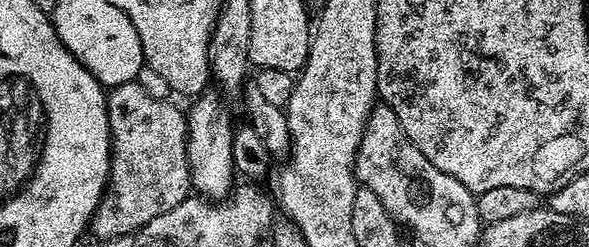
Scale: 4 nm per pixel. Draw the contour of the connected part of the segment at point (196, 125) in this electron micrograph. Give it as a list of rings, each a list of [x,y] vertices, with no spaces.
[[[203,94],[186,113],[187,117],[187,161],[191,171],[191,187],[200,197],[218,202],[232,191],[231,179],[236,179],[233,162],[233,134],[236,125],[223,116],[223,108],[215,96]]]

